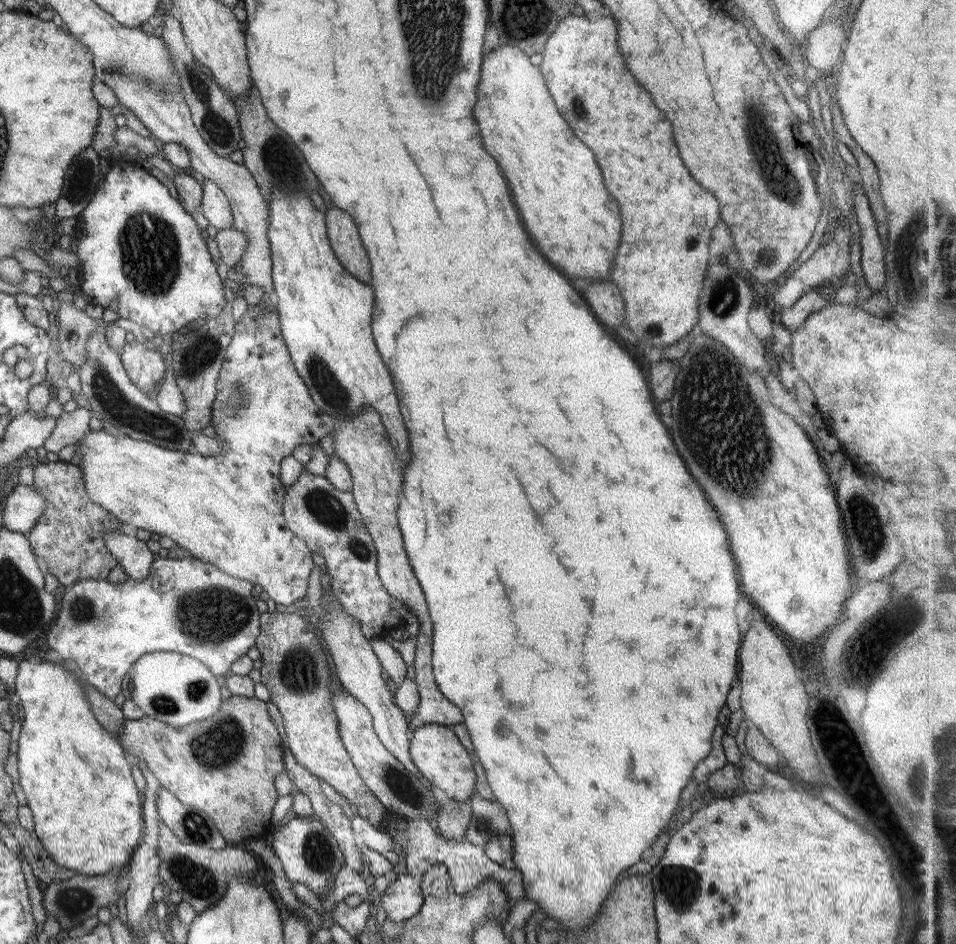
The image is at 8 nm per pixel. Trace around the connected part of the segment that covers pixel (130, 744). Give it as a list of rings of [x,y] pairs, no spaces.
[[[231,695],[221,701],[219,710],[213,716],[175,728],[151,719],[146,714],[137,720],[124,719],[122,731],[113,734],[113,738],[122,746],[127,758],[135,763],[143,760],[160,786],[173,794],[181,804],[204,812],[214,822],[227,844],[262,838],[270,830],[270,812],[277,798],[274,778],[284,768],[284,747],[263,701],[254,696],[247,698]]]

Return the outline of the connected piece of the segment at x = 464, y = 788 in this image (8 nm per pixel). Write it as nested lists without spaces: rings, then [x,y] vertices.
[[[414,724],[408,753],[411,762],[422,774],[422,778],[430,783],[430,786],[443,790],[449,798],[457,801],[467,802],[474,795],[476,776],[472,769],[471,760],[455,737],[451,727],[437,724]]]

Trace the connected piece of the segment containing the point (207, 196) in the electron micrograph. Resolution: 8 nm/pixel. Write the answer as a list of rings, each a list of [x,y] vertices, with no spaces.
[[[205,180],[199,210],[208,220],[208,224],[219,230],[232,228],[233,217],[227,197],[212,182]]]

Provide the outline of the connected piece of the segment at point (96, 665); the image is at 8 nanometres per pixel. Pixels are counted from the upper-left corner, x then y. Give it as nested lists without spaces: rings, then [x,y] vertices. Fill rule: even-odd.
[[[162,553],[161,556],[151,564],[147,578],[141,582],[127,579],[125,582],[120,582],[119,584],[111,584],[106,580],[97,581],[87,579],[66,588],[65,593],[61,596],[61,607],[57,612],[55,624],[53,624],[53,627],[49,628],[45,635],[47,641],[46,645],[56,658],[60,658],[73,666],[77,670],[78,675],[83,677],[85,682],[89,683],[93,688],[97,689],[110,700],[112,700],[117,692],[119,692],[121,680],[127,676],[127,672],[129,673],[131,671],[132,664],[139,660],[144,654],[149,654],[150,652],[184,654],[191,658],[195,658],[195,660],[201,661],[214,677],[223,676],[238,658],[245,656],[247,650],[255,644],[255,639],[260,633],[260,612],[257,607],[257,601],[251,598],[251,590],[253,590],[252,584],[243,580],[235,580],[235,578],[231,576],[225,576],[223,572],[219,572],[219,569],[216,566],[201,562],[197,559],[190,560],[187,558],[177,558],[171,560],[165,557]]]

